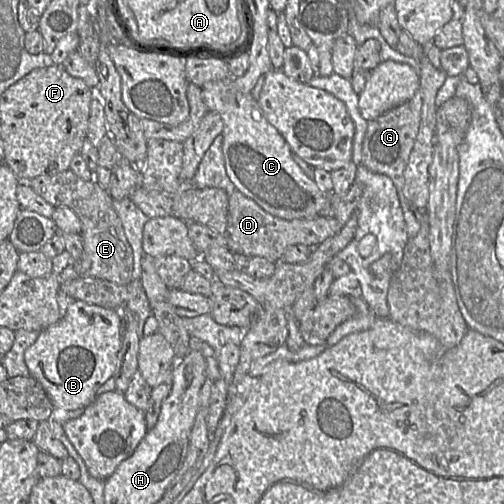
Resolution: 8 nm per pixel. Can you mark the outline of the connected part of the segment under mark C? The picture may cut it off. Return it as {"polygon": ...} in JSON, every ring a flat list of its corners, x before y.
{"polygon":[[233,78,206,82,201,87,201,97,208,110,217,112,223,120,223,129,221,133,223,138,222,154,225,162,226,174,238,191,240,191,246,197,254,200,263,210,265,210,269,214,285,220,313,219,319,216,320,211,324,207,332,206,332,194,322,190,313,179,309,178,303,172,298,164,292,159,292,150,290,149,283,136,266,119,262,109,259,106,258,101,252,97,251,93,243,93,235,88,233,86]]}

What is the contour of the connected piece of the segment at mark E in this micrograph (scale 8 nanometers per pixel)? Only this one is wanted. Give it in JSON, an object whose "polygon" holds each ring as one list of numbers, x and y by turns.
{"polygon":[[70,169,52,176,37,176,30,181,29,185,46,202,53,207,67,206,79,218,81,222,81,236,83,252,80,259,74,262,79,277,93,277,113,282,118,285,127,285,132,281,133,251,125,236,122,223,112,206,113,199,95,180,85,181,74,174]]}

